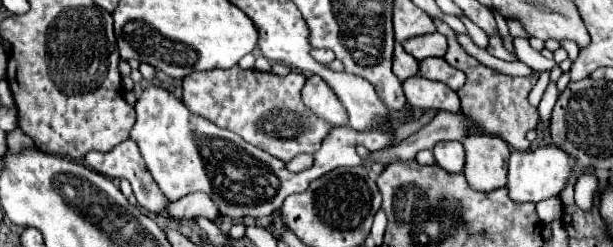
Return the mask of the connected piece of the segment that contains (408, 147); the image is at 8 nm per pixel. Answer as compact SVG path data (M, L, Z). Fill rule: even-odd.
M439 111L437 117L429 125L421 127L415 135L407 137L397 147L373 151L369 155L369 163L381 161L383 165L389 165L393 159L413 159L417 155L417 151L431 149L435 143L439 143L443 139L459 139L459 141L465 139L469 135L467 129L469 129L469 121L461 113L451 115L451 113Z

